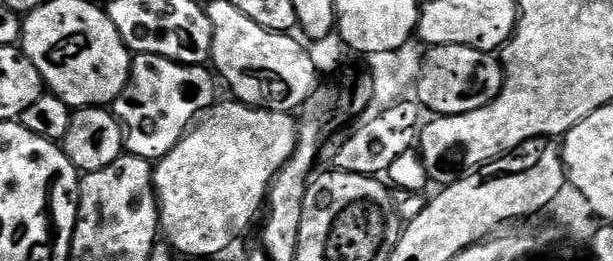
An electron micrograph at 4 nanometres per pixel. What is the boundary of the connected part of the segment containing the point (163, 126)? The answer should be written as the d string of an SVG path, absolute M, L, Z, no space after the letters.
M157 54L135 55L128 83L110 106L125 129L127 153L149 160L165 158L184 139L193 123L217 105L216 82L218 86L217 75L207 65L187 66Z

